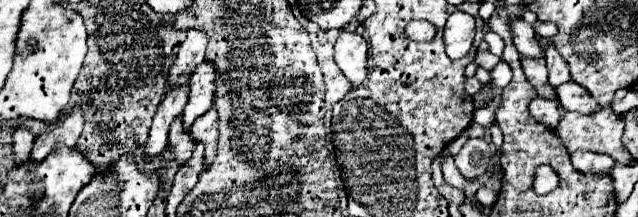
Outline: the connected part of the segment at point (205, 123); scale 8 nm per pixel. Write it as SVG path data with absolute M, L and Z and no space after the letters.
M210 109L204 117L198 117L190 129L194 143L204 143L204 169L214 163L216 157L216 143L218 143L218 113Z

